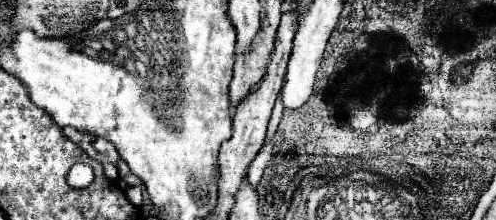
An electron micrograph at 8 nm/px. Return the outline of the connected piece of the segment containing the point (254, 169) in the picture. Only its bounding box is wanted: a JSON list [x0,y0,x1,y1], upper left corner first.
[248,138,276,186]

